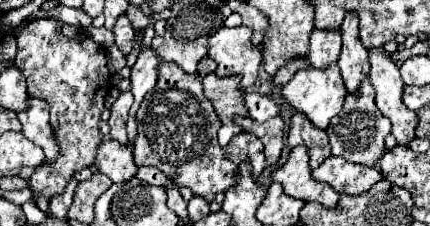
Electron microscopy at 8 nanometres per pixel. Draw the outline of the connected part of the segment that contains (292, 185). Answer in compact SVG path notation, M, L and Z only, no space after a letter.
M298 145L290 151L286 165L272 173L272 179L282 183L284 193L290 197L304 199L304 201L318 201L326 207L336 207L340 193L334 191L328 183L316 181L312 177L308 161L310 161L308 147Z

